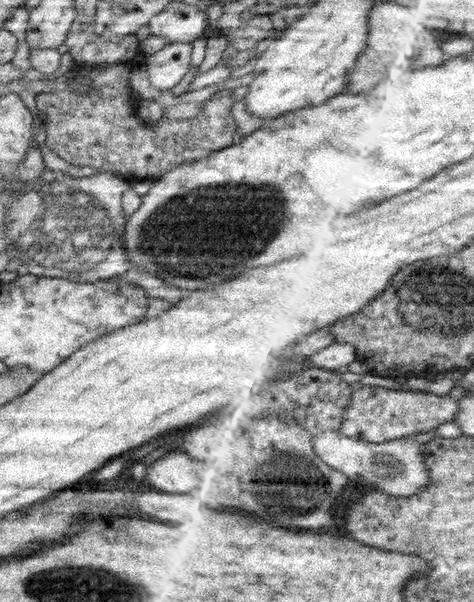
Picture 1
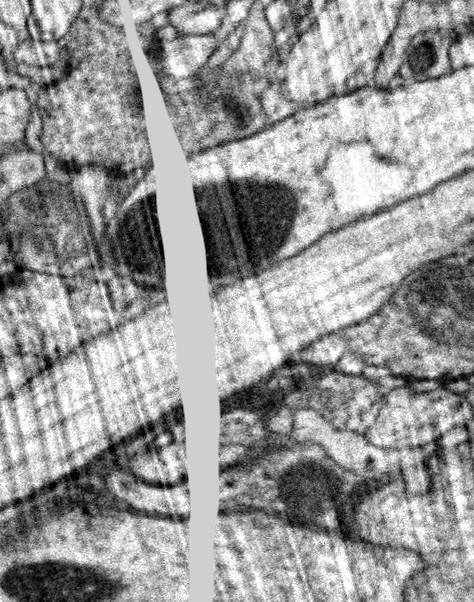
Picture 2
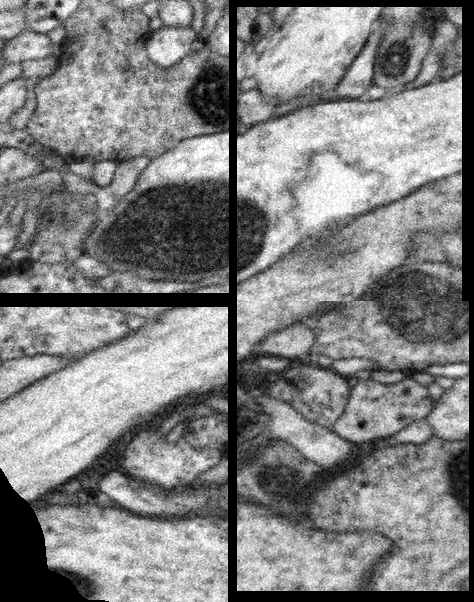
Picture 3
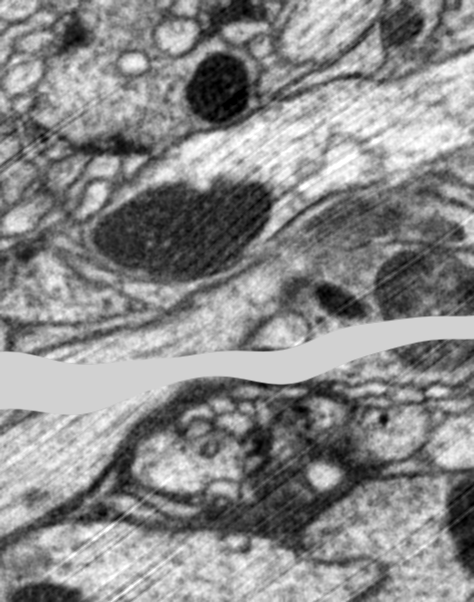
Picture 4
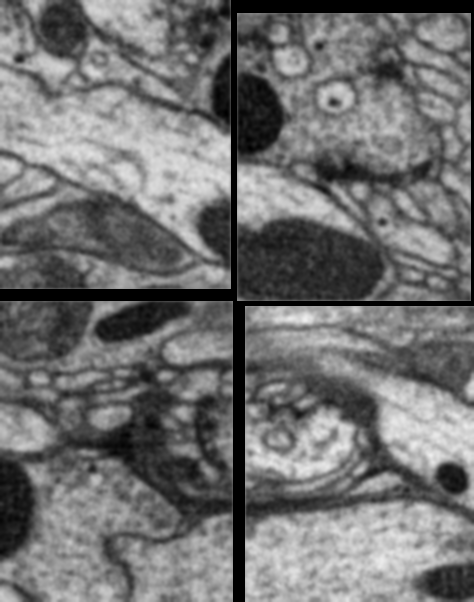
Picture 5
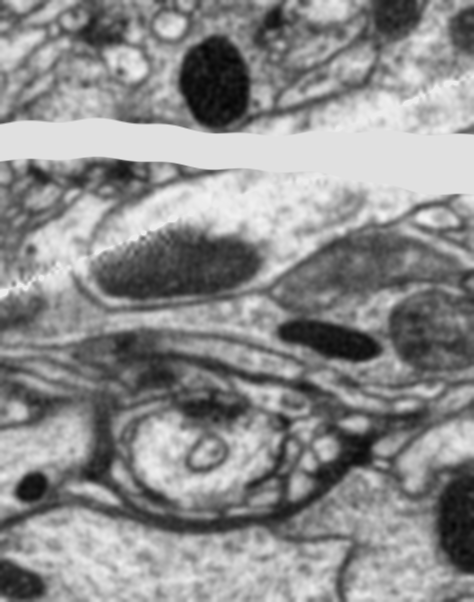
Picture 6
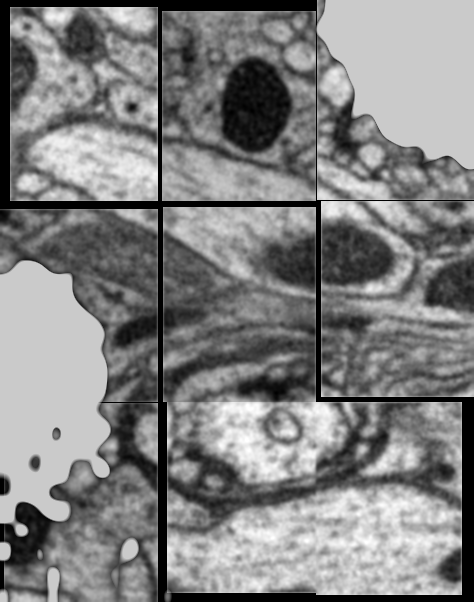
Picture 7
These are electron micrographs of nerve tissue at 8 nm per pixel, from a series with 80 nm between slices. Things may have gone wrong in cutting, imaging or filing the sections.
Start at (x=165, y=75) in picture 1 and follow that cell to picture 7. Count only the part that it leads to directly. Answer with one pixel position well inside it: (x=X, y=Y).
(x=300, y=57)

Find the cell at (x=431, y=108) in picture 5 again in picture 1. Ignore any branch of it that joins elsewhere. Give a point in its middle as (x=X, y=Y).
(x=3, y=143)

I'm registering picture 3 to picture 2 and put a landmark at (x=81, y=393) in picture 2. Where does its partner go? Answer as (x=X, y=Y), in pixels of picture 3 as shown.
(x=81, y=398)

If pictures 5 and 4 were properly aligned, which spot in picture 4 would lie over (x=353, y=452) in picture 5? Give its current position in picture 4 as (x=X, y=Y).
(x=130, y=468)

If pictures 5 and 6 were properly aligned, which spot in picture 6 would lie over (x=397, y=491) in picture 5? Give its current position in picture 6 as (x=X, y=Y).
(x=91, y=503)

